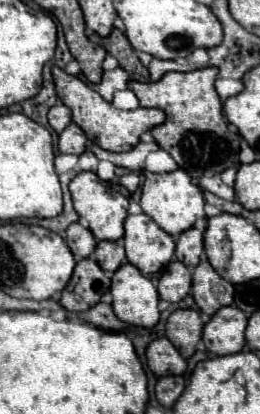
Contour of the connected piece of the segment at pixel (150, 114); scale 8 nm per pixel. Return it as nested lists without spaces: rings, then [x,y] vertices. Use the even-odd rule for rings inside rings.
[[[52,67],[52,75],[54,75],[54,85],[56,85],[58,97],[72,111],[72,121],[86,133],[86,137],[90,137],[94,143],[100,143],[100,147],[106,151],[128,151],[128,149],[132,149],[140,141],[142,133],[150,131],[152,127],[160,125],[166,119],[166,115],[160,109],[138,107],[134,111],[120,111],[112,103],[104,101],[80,77],[68,75],[60,67]]]

